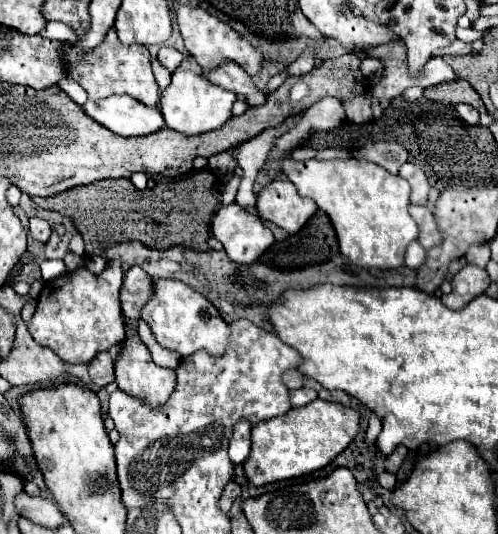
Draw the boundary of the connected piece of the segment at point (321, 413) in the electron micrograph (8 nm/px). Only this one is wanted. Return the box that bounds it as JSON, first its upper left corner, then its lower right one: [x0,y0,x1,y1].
[244,399,360,485]

